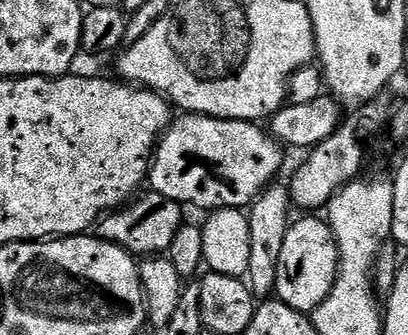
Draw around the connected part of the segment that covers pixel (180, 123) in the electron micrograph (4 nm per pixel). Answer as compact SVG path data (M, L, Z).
M191 113L180 118L160 136L150 160L150 187L152 183L151 190L157 195L188 209L201 207L204 213L221 211L227 207L248 209L284 167L285 148L255 122L246 119L213 119L211 115Z

